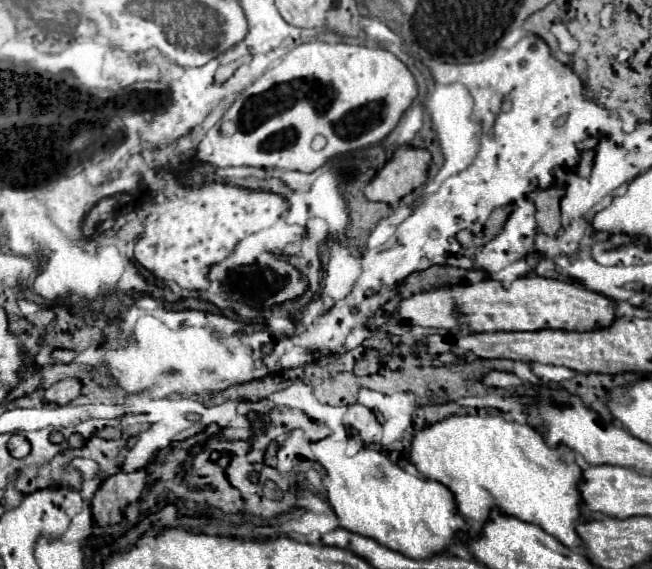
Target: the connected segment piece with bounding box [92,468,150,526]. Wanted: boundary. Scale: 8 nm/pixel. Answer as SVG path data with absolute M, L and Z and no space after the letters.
M144 468L136 472L118 472L108 476L92 498L92 514L96 522L102 526L120 522L122 510L130 502L136 502L140 498L148 476L150 474Z

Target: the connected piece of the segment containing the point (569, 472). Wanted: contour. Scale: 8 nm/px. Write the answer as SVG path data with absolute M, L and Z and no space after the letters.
M448 416L414 434L410 446L410 462L424 478L436 480L450 488L458 512L474 522L486 522L490 508L496 506L514 518L542 526L568 548L582 544L574 532L574 524L580 518L580 496L576 486L582 480L582 472L574 462L574 454L552 450L544 438L528 424L508 422L500 416Z

